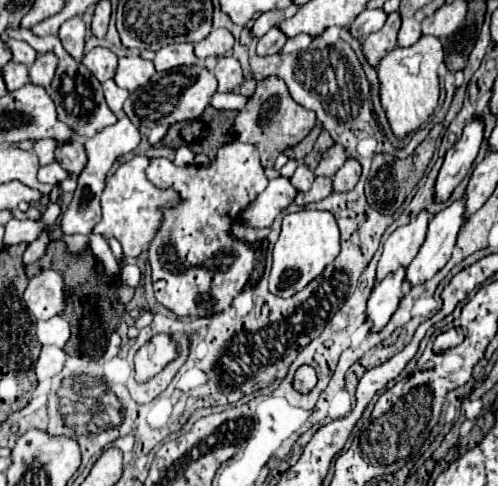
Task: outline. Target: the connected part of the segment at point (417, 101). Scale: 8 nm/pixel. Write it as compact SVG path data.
M421 36L409 48L395 48L385 54L377 66L379 76L379 100L381 108L387 114L387 122L397 138L421 128L423 122L435 112L439 104L439 74L437 68L445 58L441 40L435 36Z

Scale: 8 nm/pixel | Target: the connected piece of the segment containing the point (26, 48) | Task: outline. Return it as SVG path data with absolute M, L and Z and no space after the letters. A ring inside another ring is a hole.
M7 38L5 40L5 46L9 46L11 54L13 54L13 62L21 62L21 64L33 64L33 60L37 58L37 52L27 44L27 42L19 42L19 40L13 40L13 38Z

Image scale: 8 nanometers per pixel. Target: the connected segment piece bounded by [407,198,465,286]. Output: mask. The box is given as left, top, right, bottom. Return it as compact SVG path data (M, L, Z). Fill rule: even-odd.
M459 198L429 220L425 244L407 266L407 282L411 282L411 286L433 278L449 262L457 234L465 222L463 214L465 198Z

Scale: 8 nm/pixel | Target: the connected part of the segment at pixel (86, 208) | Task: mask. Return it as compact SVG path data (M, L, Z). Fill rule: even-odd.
M127 116L119 118L117 124L107 126L105 130L101 130L99 134L95 134L93 138L85 140L85 150L87 150L87 166L83 168L83 172L77 178L77 188L73 192L73 200L69 204L69 208L61 214L61 230L65 234L91 234L93 226L101 220L101 206L99 206L99 198L101 192L105 188L105 178L107 178L107 170L111 170L113 162L117 160L117 156L123 156L131 150L135 150L139 146L139 128L135 128L131 124L131 120Z

